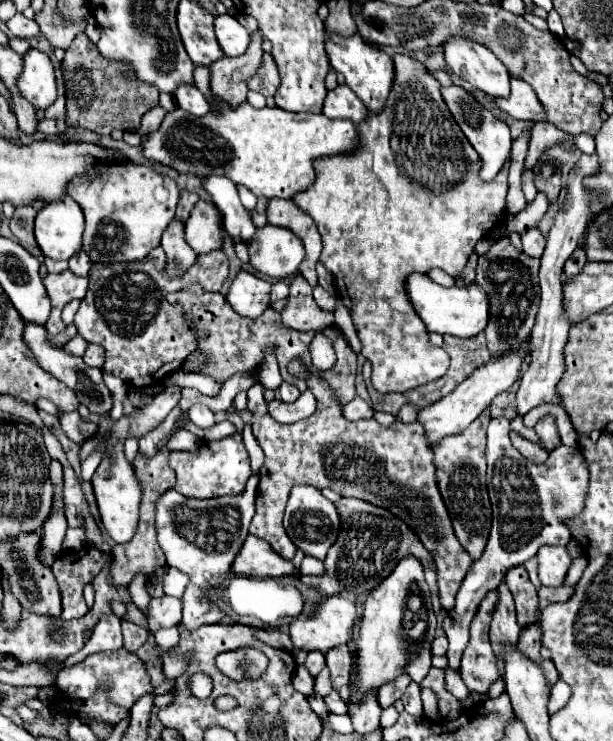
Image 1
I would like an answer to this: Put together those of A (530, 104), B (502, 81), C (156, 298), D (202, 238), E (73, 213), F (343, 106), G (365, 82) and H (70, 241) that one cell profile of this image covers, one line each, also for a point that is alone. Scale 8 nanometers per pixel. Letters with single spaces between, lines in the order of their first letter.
A
B
C
D
E H
F
G

